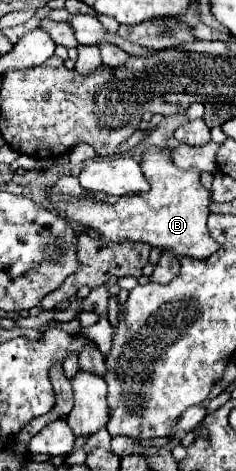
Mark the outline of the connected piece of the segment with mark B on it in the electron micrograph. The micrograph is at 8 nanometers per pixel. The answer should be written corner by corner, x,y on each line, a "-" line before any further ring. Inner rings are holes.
148,148
142,160
142,172
150,182
150,192
136,196
122,196
114,206
94,202
74,176
62,176
54,188
46,190
46,200
66,218
82,222
82,226
96,230
102,238
112,242
144,242
162,252
188,258
208,258
218,252
218,242
208,234
208,204
210,192
200,184
200,172
180,170
172,164
168,148

